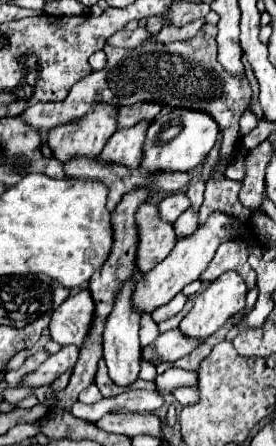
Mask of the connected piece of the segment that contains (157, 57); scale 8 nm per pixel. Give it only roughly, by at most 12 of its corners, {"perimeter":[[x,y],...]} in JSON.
{"perimeter":[[217,26],[187,42],[109,50],[61,102],[21,116],[49,130],[95,102],[209,110],[221,158],[239,142],[247,78],[217,62]]}

